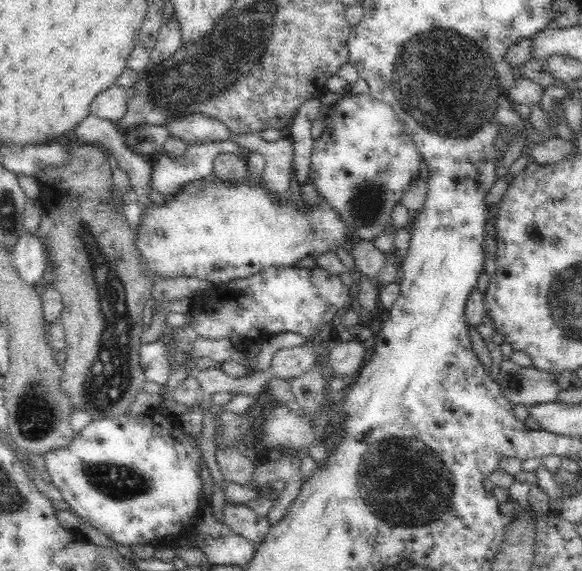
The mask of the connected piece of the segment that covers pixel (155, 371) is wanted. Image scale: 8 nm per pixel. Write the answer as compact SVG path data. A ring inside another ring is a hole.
M161 339L149 344L143 344L140 349L141 366L148 381L159 385L167 384L172 373L171 348L161 342Z

